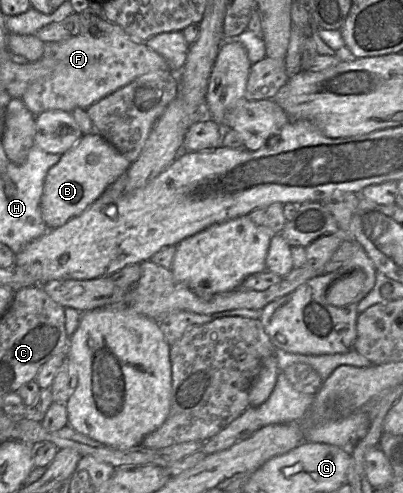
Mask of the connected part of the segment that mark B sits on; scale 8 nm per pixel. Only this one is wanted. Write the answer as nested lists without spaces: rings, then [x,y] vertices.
[[[98,132],[82,135],[47,172],[40,200],[45,224],[49,229],[58,228],[82,213],[110,184],[127,172],[131,163]]]

